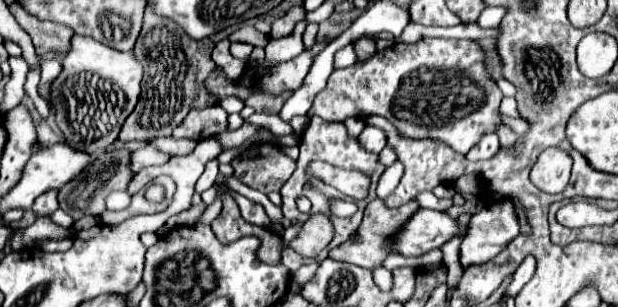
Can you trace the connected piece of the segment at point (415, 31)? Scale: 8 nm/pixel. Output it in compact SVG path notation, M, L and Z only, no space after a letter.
M410 22L404 29L402 35L396 39L396 43L414 43L419 41L419 38L450 38L451 27L438 26L422 26L414 22Z

